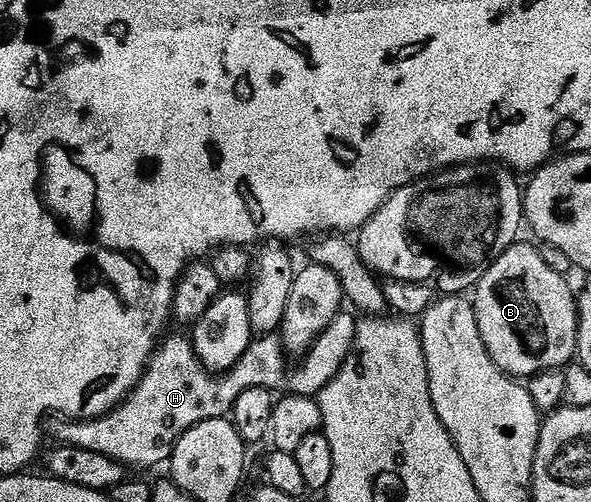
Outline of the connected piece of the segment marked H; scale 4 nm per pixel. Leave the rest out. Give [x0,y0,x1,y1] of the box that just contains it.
[81,313,359,469]

